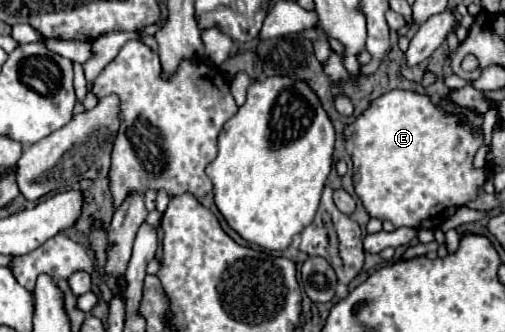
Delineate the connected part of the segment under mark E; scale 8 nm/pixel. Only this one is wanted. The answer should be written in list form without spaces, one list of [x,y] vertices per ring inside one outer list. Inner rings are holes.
[[[394,89],[374,99],[360,117],[344,127],[344,139],[352,143],[354,191],[366,213],[380,221],[392,221],[394,227],[436,229],[454,215],[454,209],[474,201],[484,183],[484,169],[472,167],[474,153],[482,147],[482,135],[472,135],[466,125],[460,125],[460,117],[444,115],[428,97],[412,91]]]

